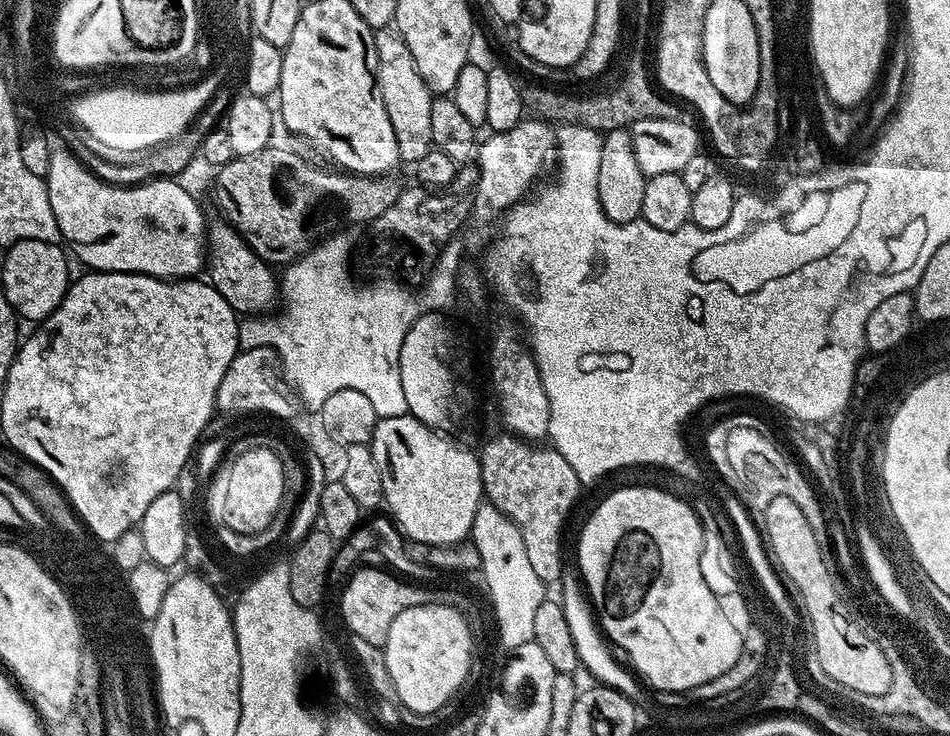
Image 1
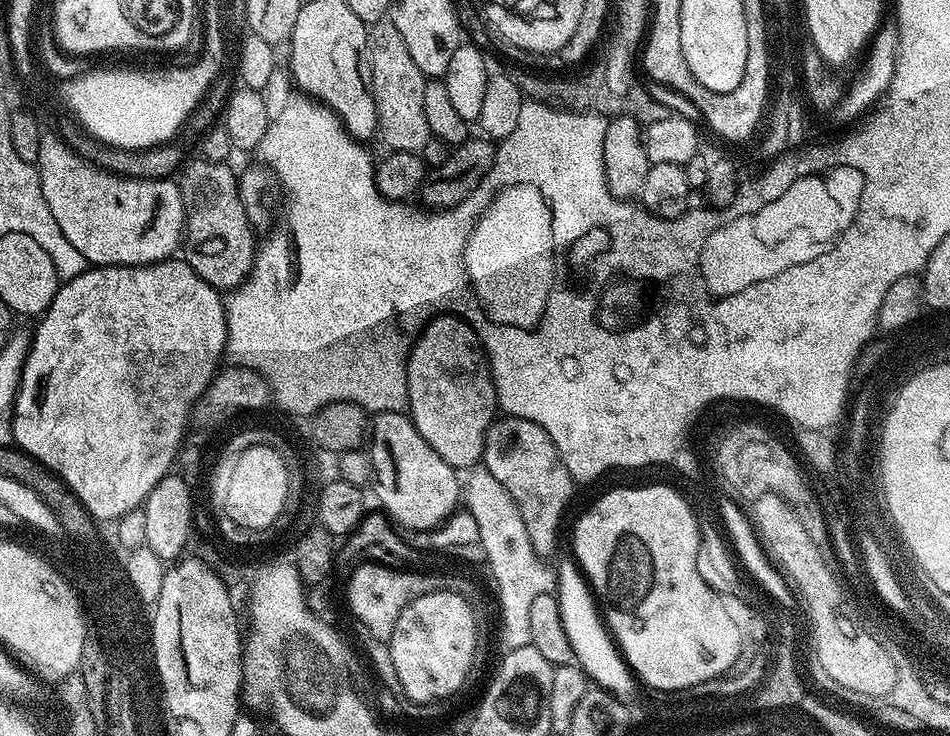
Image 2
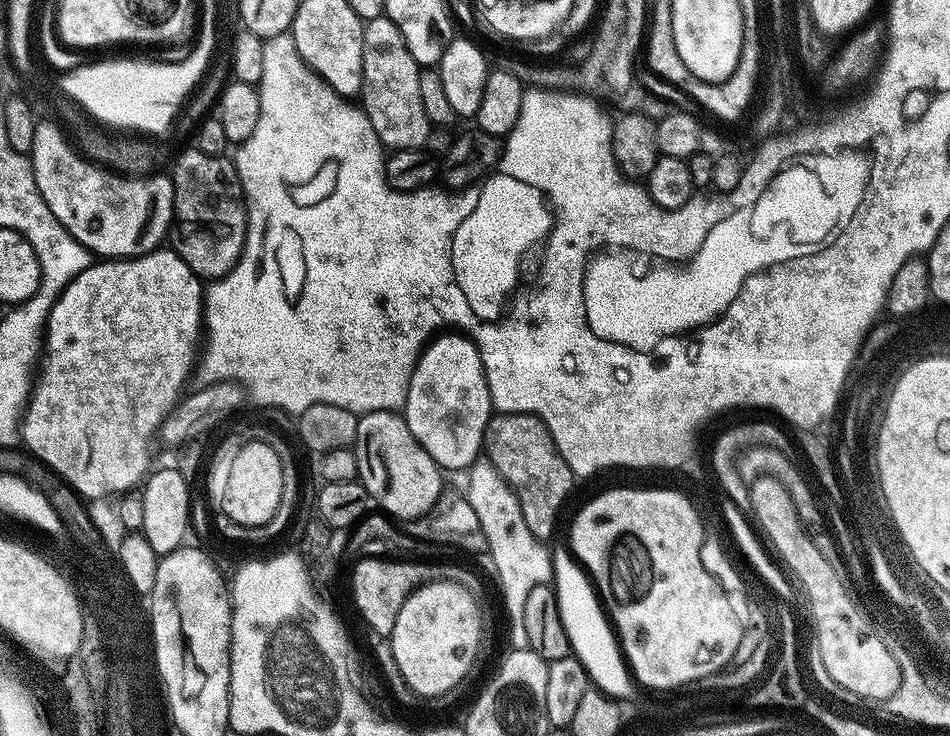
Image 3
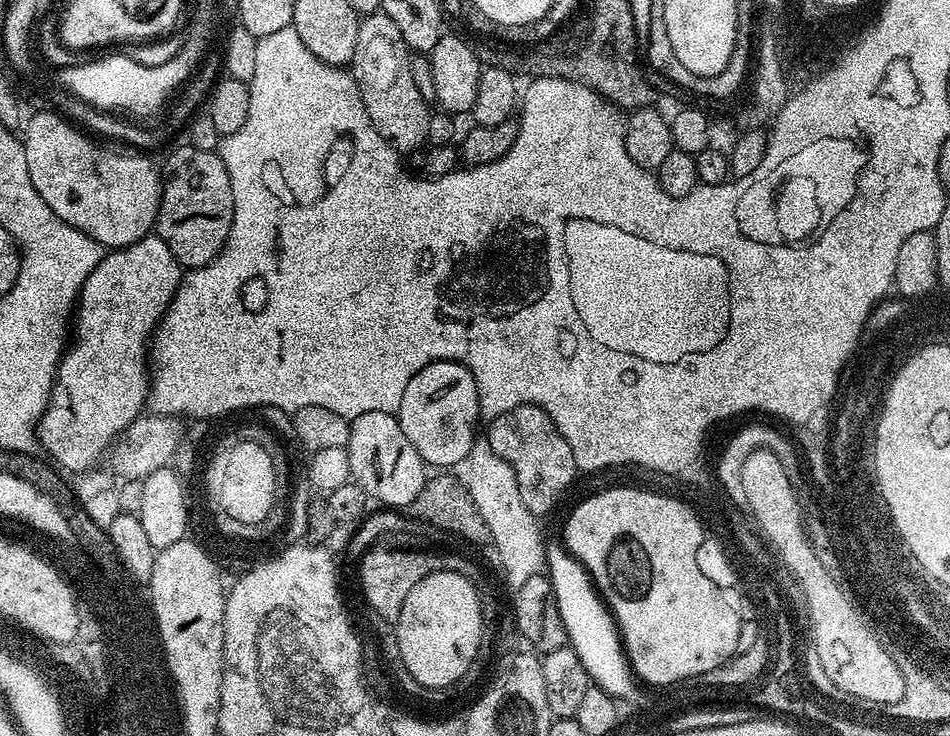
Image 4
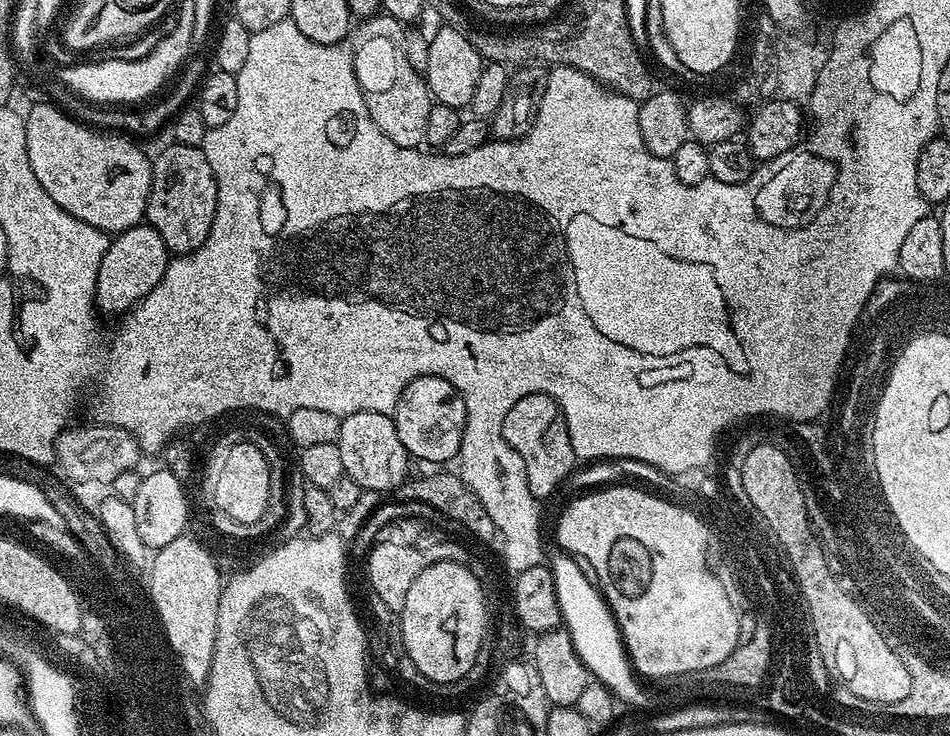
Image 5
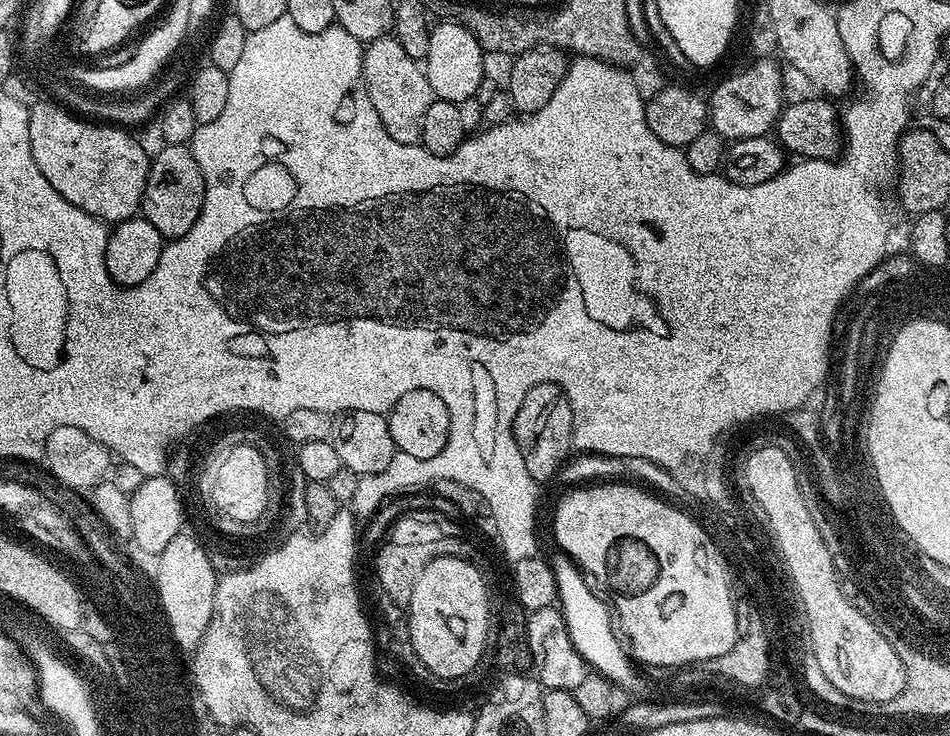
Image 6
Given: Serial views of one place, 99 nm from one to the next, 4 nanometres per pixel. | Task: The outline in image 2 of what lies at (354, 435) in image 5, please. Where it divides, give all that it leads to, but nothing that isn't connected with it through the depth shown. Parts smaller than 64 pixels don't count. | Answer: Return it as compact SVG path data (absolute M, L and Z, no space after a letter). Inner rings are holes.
M404 412L375 413L370 420L370 444L371 440L370 459L379 507L401 529L420 532L440 528L462 500L462 480L456 477L457 469L450 467L418 434Z

